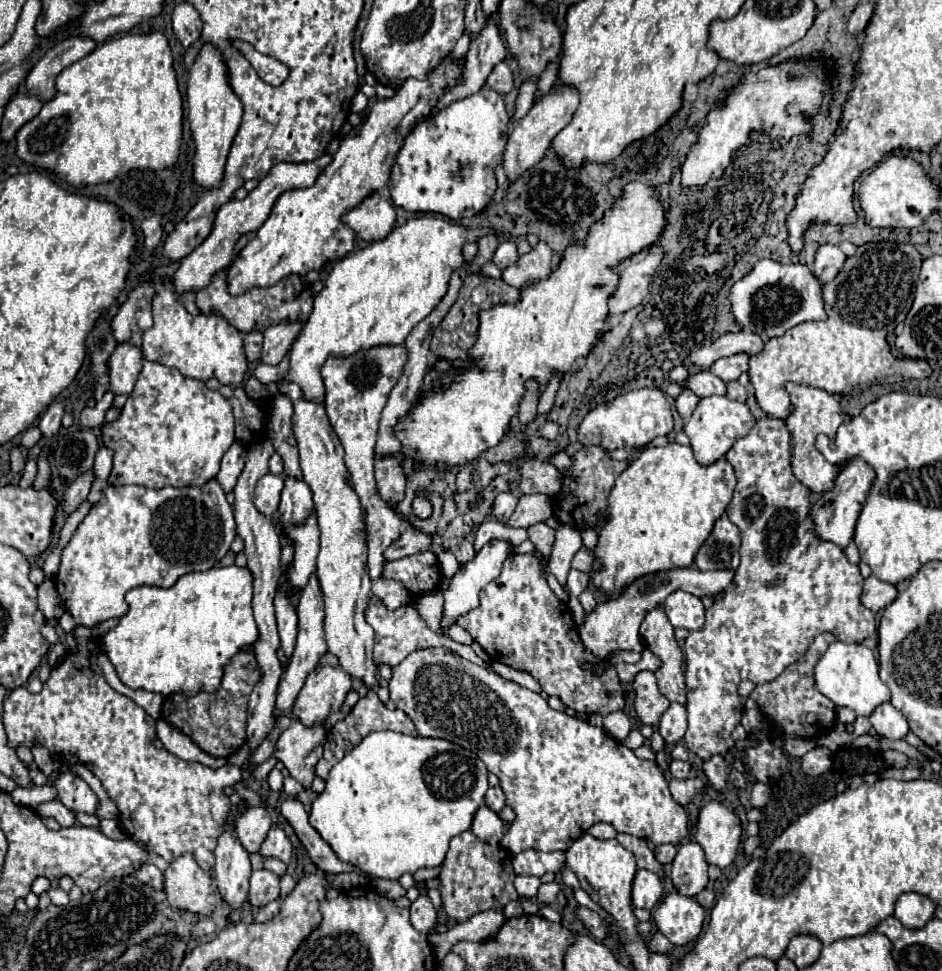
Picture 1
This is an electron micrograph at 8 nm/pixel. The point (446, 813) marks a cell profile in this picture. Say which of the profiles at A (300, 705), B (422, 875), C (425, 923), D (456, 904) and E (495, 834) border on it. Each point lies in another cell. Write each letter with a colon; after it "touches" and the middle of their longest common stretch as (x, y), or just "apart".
A: apart
B: touches (426, 867)
C: apart
D: touches (450, 841)
E: touches (474, 815)

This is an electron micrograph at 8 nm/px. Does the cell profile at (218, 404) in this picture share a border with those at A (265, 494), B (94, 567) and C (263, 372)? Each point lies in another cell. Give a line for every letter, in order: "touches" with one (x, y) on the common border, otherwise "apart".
A: apart
B: touches (162, 487)
C: apart

